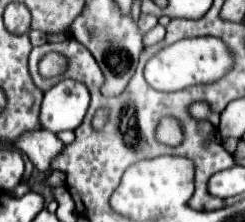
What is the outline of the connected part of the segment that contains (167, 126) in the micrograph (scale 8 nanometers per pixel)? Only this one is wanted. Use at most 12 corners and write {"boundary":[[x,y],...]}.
{"boundary":[[163,118],[157,128],[157,140],[179,144],[181,128],[171,118]]}

